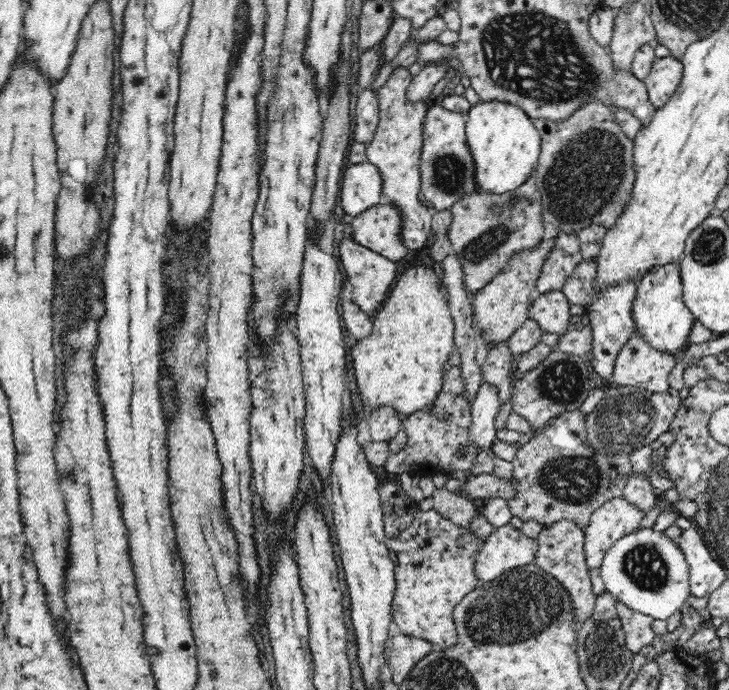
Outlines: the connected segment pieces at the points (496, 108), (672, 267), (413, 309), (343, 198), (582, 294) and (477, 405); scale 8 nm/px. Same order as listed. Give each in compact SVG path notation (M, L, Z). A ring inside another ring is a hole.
M482 101L466 116L466 141L475 166L476 193L504 194L516 190L535 172L541 137L524 110L500 101Z
M678 262L654 266L639 278L632 310L635 332L646 340L652 349L679 355L690 345L690 329L696 320L683 301Z
M410 267L400 275L384 307L374 314L372 332L352 348L352 366L362 406L371 410L391 406L400 414L411 415L426 409L426 404L436 400L442 388L448 357L455 348L455 322L448 298L440 291L440 279L429 267Z
M369 162L352 164L341 179L340 204L346 215L358 216L383 202L382 177L377 166Z
M595 259L590 261L582 260L577 264L561 288L570 303L580 304L584 308L590 307L592 298L594 298L593 282L596 269Z
M482 382L470 406L469 439L480 451L490 449L496 440L495 418L500 410L495 386Z

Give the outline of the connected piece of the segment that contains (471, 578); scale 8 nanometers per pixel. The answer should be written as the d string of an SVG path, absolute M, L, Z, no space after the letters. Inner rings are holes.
M418 507L413 511L413 521L398 536L386 537L386 549L392 560L395 573L395 594L392 602L394 622L400 632L406 636L428 641L434 650L450 648L457 641L456 625L454 625L454 608L460 601L480 585L476 577L478 552L484 541L472 535L469 526L462 528L444 518L434 509L422 511Z

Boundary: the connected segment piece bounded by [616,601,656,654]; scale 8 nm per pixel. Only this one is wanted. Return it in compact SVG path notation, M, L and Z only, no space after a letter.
M620 601L616 602L616 613L622 623L627 649L630 652L638 654L642 647L654 640L656 634L652 631L652 622L654 622L652 617L632 611Z

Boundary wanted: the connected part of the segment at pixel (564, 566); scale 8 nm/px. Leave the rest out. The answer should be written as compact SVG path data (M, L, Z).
M559 520L554 524L543 526L537 536L538 552L535 564L542 571L554 576L558 583L568 591L569 598L574 607L574 619L577 625L584 623L595 610L596 597L592 592L588 565L586 565L586 550L584 550L585 534L582 528L574 521Z

